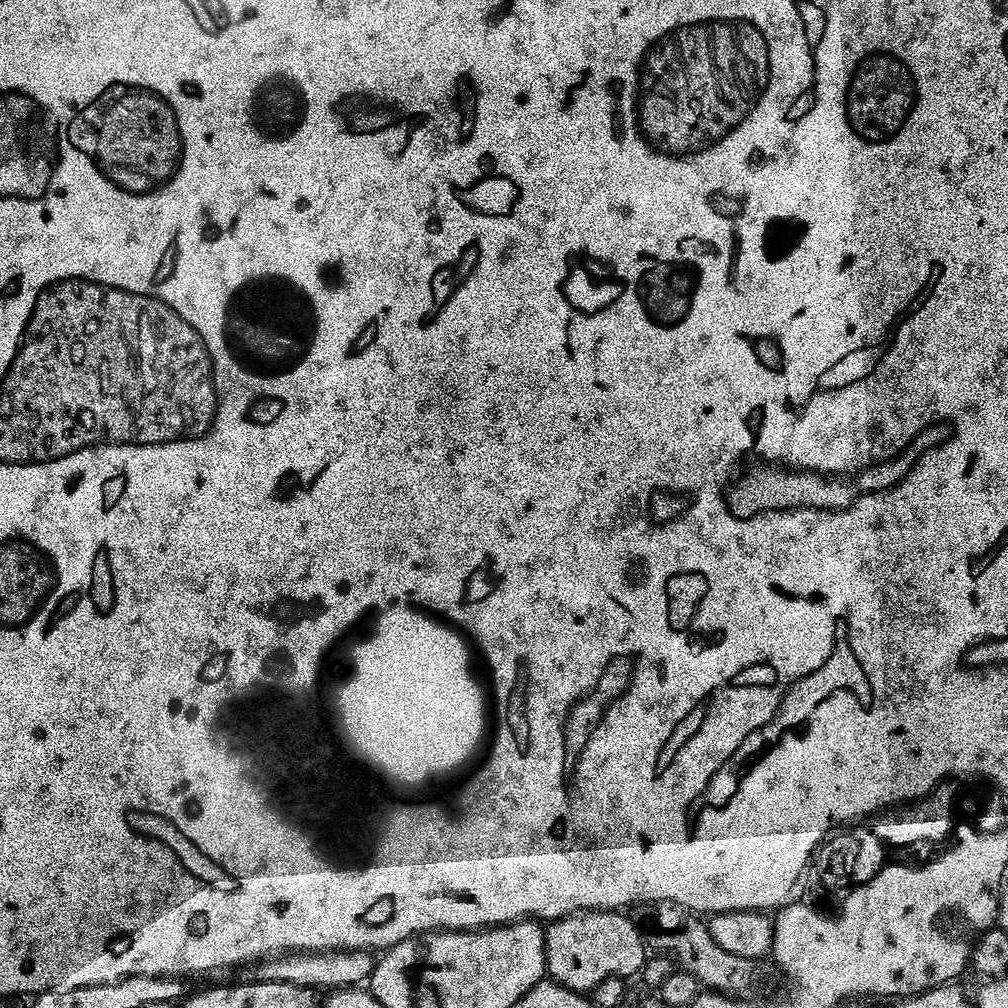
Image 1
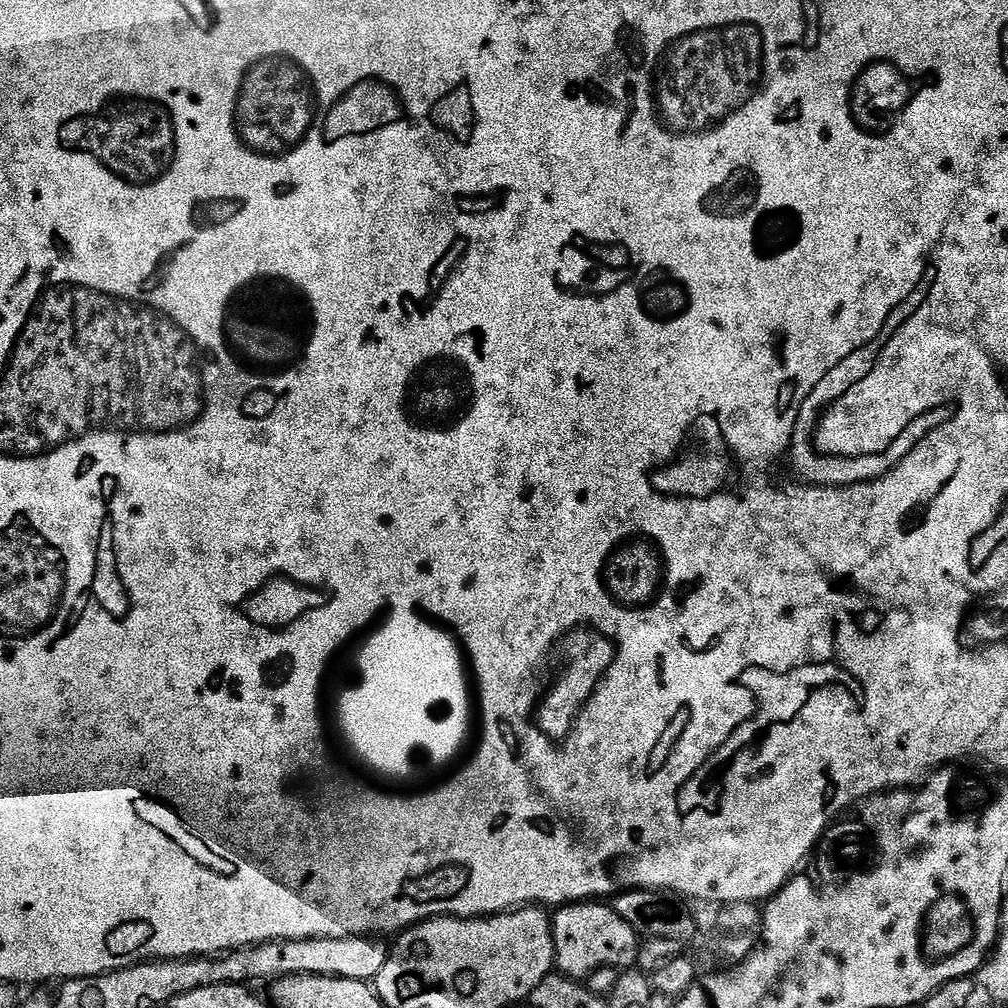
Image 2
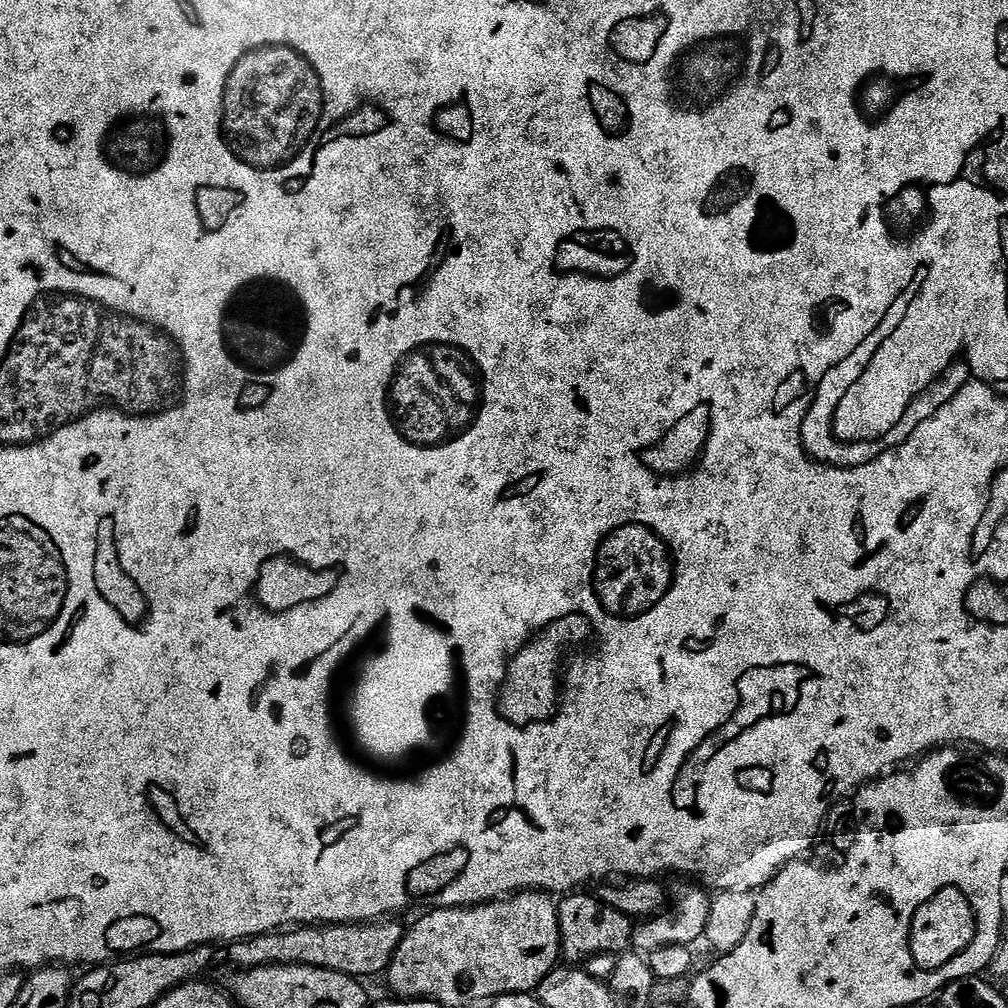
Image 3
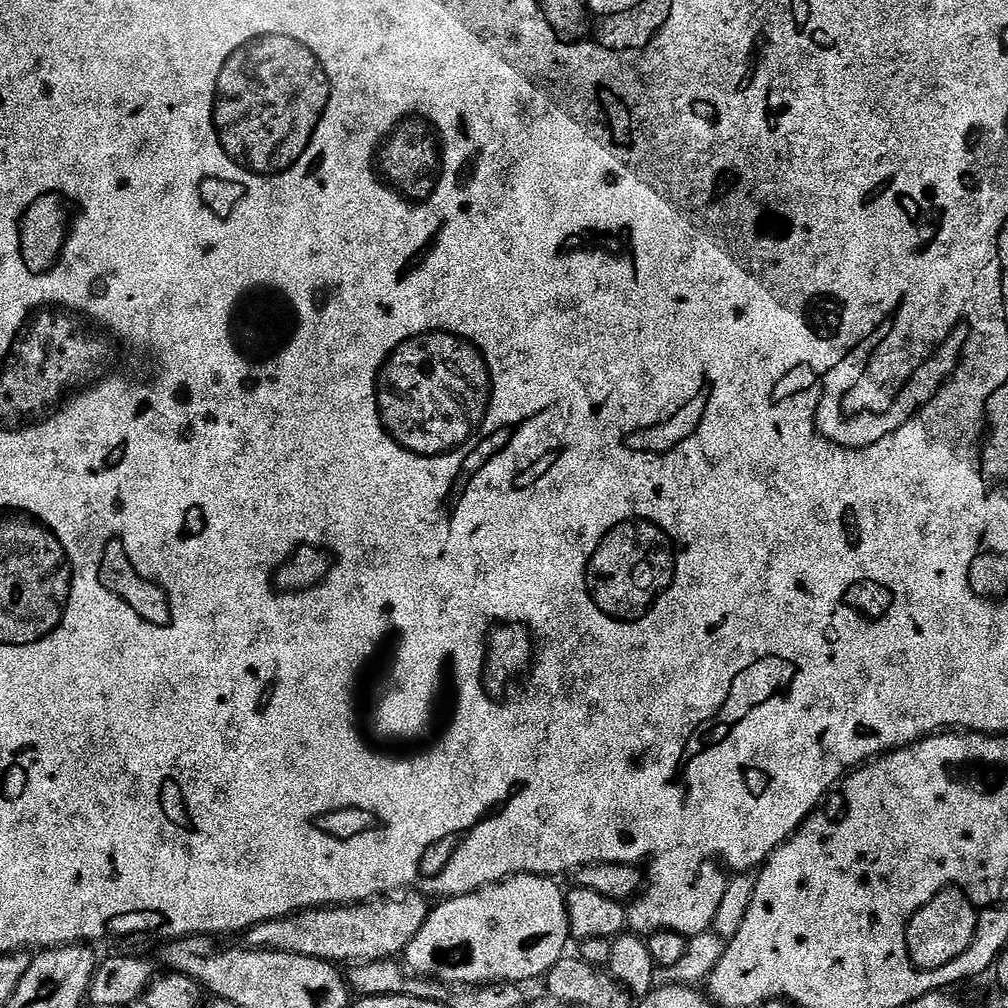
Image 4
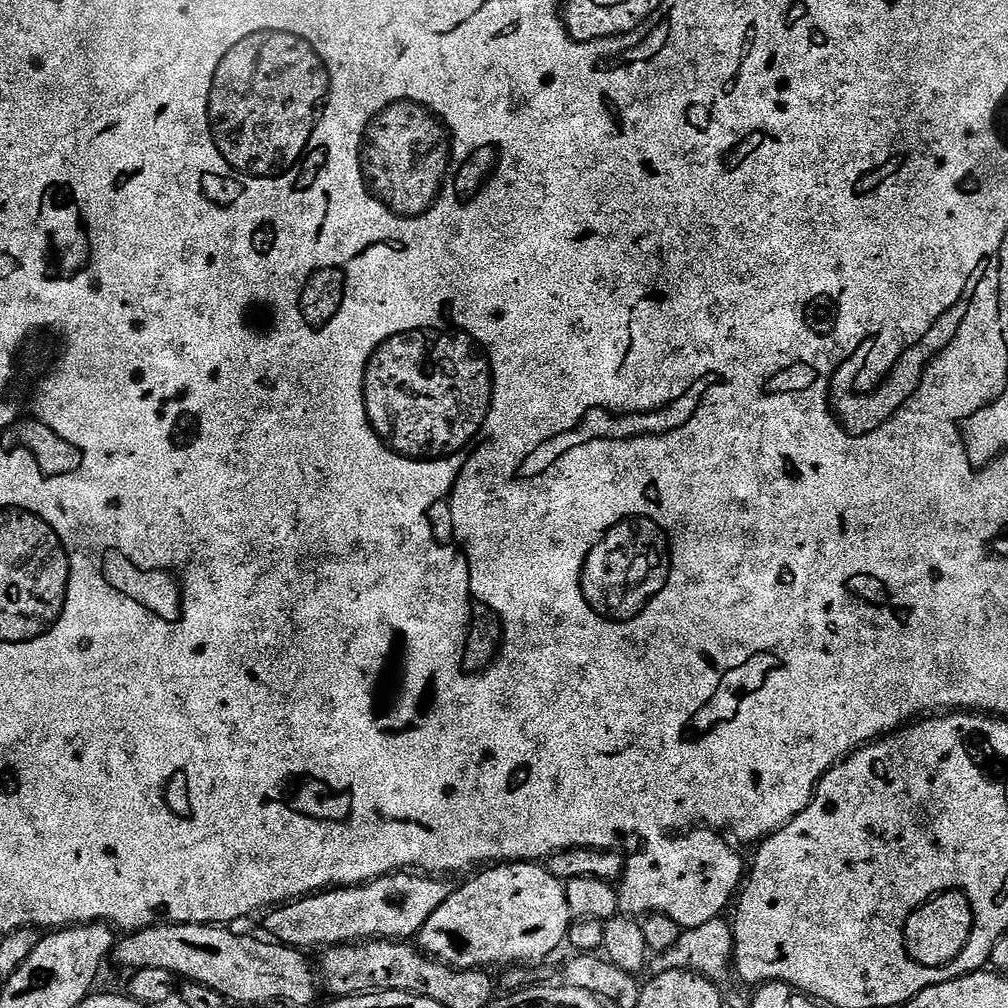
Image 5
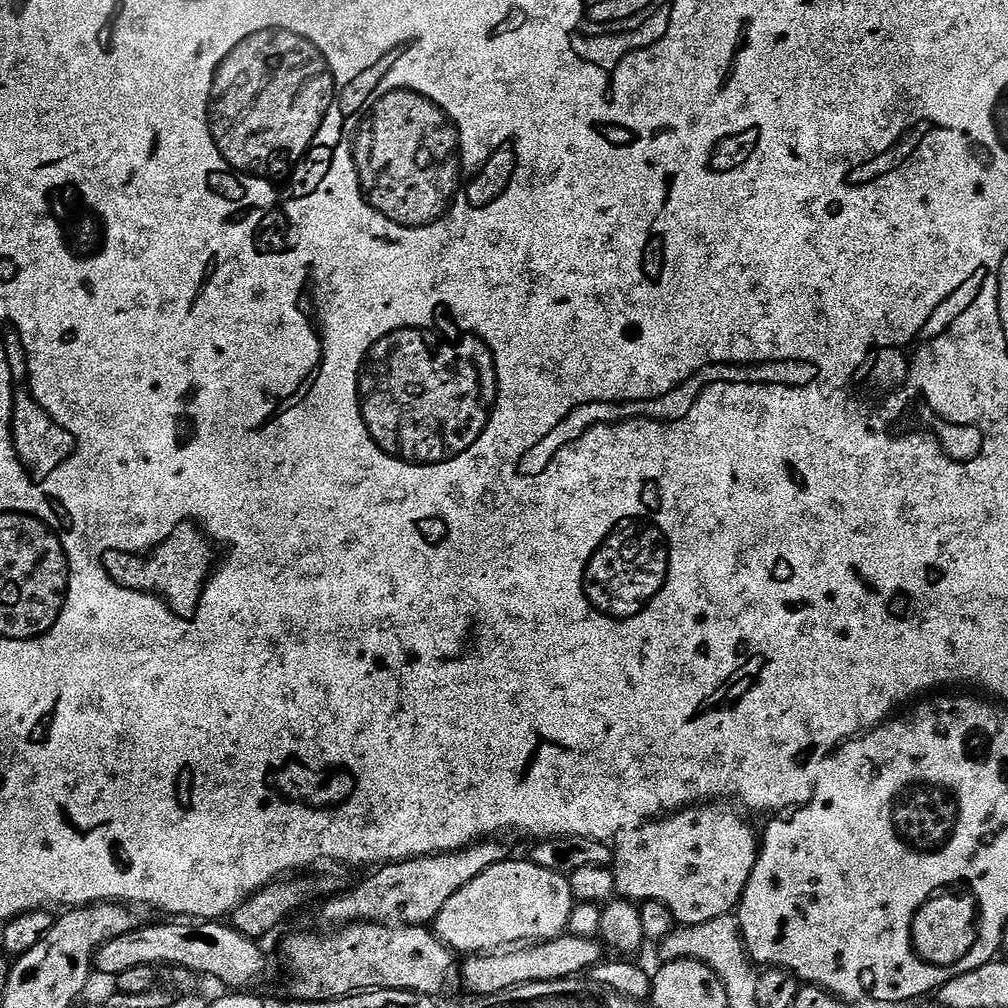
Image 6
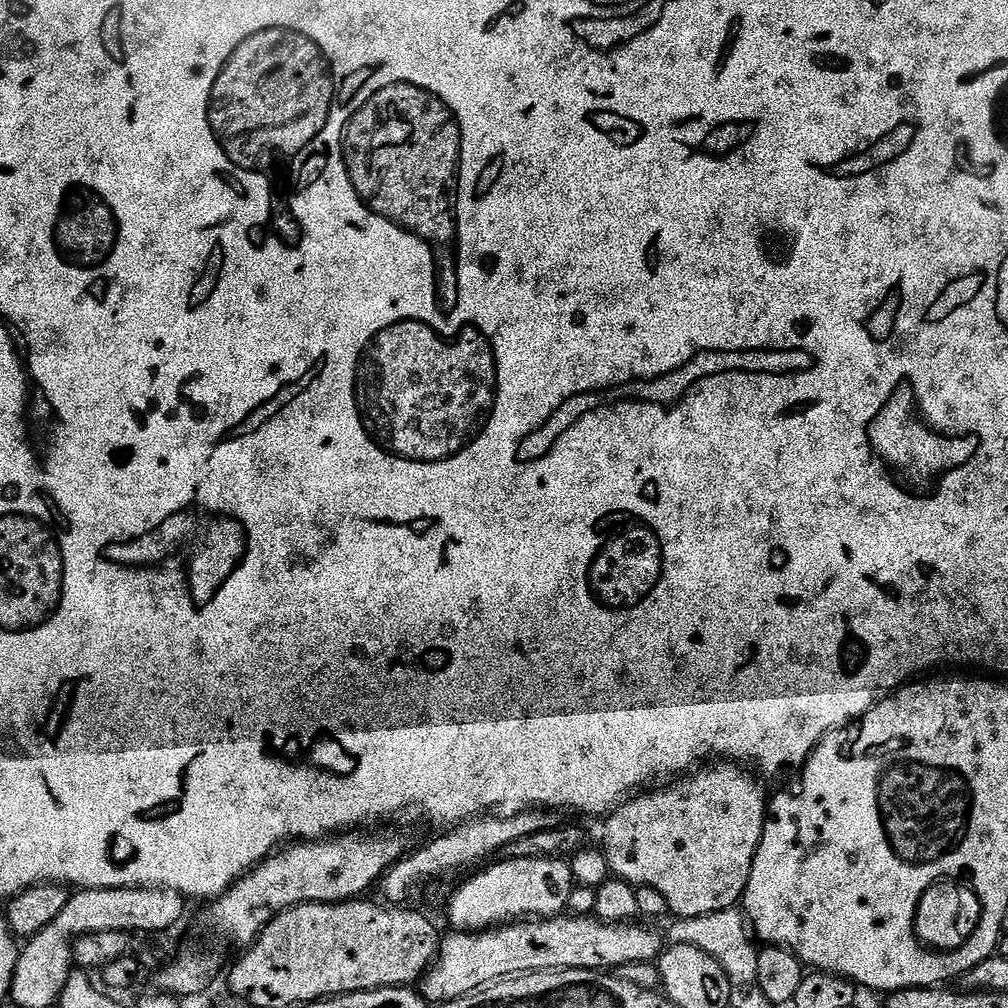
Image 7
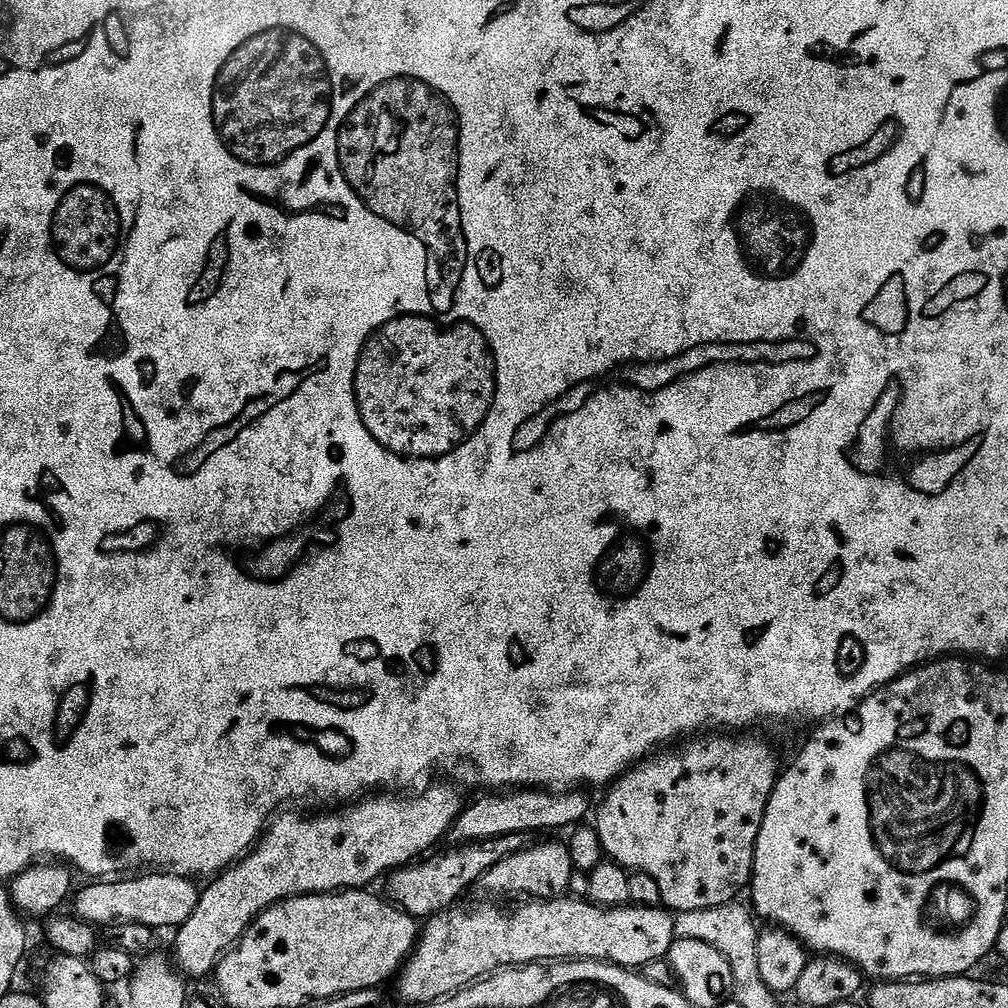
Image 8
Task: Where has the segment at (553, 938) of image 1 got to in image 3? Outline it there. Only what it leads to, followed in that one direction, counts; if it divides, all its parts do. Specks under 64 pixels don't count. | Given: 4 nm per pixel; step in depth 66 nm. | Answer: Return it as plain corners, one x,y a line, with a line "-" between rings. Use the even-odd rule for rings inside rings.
584,894
565,895
558,904
560,950
563,959
568,962
585,962
594,955
627,953
632,943
633,918
610,906
599,895
580,895

